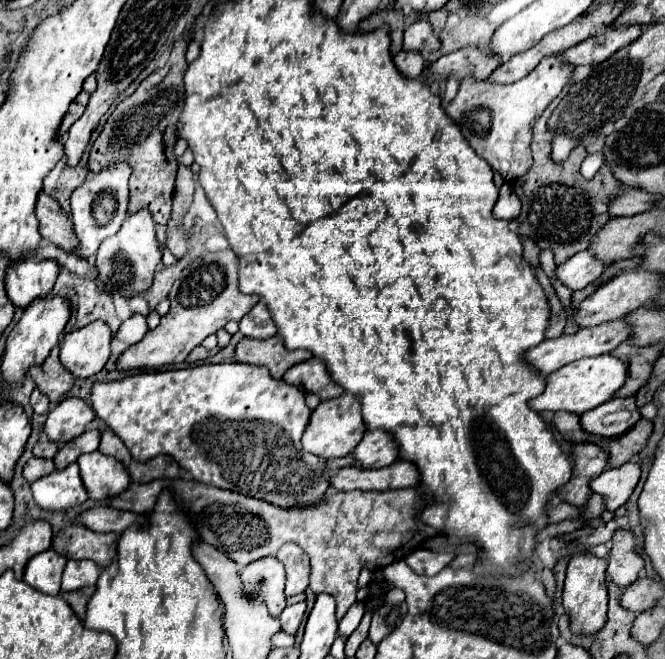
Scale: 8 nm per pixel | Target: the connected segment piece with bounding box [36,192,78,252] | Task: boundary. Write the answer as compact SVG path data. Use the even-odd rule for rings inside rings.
M40 192L38 202L36 202L36 218L40 222L40 234L48 240L52 240L54 244L58 244L60 248L72 252L72 248L78 244L74 232L72 232L72 222L68 220L68 216L62 212L62 208L58 206L58 202Z

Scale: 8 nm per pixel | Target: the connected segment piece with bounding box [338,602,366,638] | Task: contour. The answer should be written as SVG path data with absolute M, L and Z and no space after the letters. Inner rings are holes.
M356 602L354 603L348 612L346 612L346 616L338 622L338 636L342 636L342 638L348 638L352 632L358 627L366 609L365 602Z

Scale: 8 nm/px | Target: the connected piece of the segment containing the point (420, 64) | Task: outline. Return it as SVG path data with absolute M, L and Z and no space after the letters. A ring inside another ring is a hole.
M398 52L394 56L394 64L398 68L398 72L402 72L402 76L406 78L418 78L424 70L424 58L418 52Z

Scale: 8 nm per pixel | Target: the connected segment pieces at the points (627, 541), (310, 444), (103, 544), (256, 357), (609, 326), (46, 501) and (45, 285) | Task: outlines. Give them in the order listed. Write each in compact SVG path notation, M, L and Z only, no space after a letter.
M616 530L612 538L608 574L618 586L636 582L638 572L644 568L642 556L636 552L636 536L632 530Z
M342 394L332 400L322 400L320 406L312 412L310 424L306 426L306 432L302 436L302 448L304 452L316 454L324 460L328 458L340 458L350 454L356 444L362 440L364 434L364 422L362 422L362 412L360 412L360 400L350 394Z
M78 524L78 526L68 526L58 536L54 536L52 548L66 558L76 558L76 560L88 558L94 560L100 568L104 568L116 556L116 540L118 534L114 532L100 534Z
M274 336L268 340L242 338L236 346L234 356L238 362L266 366L274 378L282 378L282 374L288 368L292 368L298 362L312 358L312 352L308 352L308 350L286 350L280 336Z
M618 318L618 320L610 320L592 328L580 328L574 334L562 334L558 338L552 340L544 340L542 344L534 346L532 350L528 350L528 362L540 370L542 374L550 374L574 360L586 358L586 356L598 356L598 354L606 354L612 352L618 344L622 344L624 340L628 340L628 332L632 332L632 328L628 328L628 320Z
M70 464L64 470L56 470L32 482L32 494L36 504L50 512L66 512L88 500L78 464Z
M18 260L6 270L6 294L16 308L28 308L34 300L46 298L58 276L54 260Z

